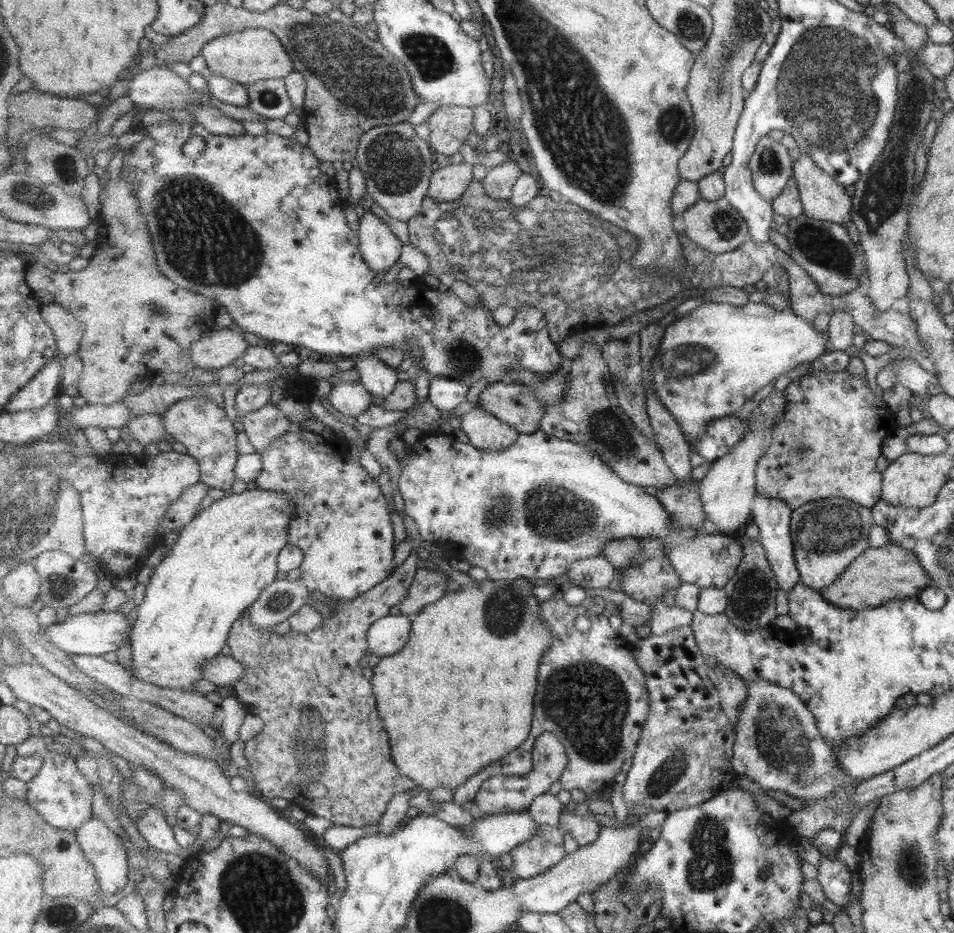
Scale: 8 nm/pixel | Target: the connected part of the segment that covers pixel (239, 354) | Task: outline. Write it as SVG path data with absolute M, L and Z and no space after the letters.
M218 329L206 333L201 339L195 341L189 351L192 361L204 369L219 369L232 365L237 358L242 359L246 350L250 347L245 338L236 330Z

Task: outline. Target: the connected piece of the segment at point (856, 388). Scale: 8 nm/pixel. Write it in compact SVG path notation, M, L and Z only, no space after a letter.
M846 370L797 377L782 392L787 405L781 413L783 420L768 434L763 453L756 462L755 494L782 500L791 511L806 502L827 497L844 498L870 509L880 498L882 479L875 471L875 459L881 455L883 438L891 436L897 427L895 412L869 390L865 379Z

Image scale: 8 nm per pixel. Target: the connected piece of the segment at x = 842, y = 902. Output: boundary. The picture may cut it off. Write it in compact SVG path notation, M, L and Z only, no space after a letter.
M821 854L815 880L821 887L825 899L838 907L845 908L849 903L851 878L852 874L847 871L843 862Z

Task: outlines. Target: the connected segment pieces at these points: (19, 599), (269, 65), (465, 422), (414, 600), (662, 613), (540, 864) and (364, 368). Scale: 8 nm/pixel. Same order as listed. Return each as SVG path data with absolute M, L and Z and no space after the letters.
M33 561L17 564L2 578L3 590L14 607L30 606L41 592L41 575Z
M247 28L240 33L221 35L208 42L202 54L207 61L207 72L225 76L246 86L255 84L259 80L284 79L295 70L284 43L273 31L265 28Z
M473 407L460 419L469 442L479 450L505 450L515 444L520 435L508 422L481 407Z
M419 566L416 577L408 592L408 597L398 606L401 614L418 614L427 605L437 602L452 588L447 587L449 576L438 569L430 570Z
M663 601L651 607L652 619L649 620L649 627L652 635L663 636L681 626L692 624L694 613L689 610L679 608L679 606L669 606Z
M544 824L536 832L536 837L523 845L516 846L510 856L514 870L521 879L529 879L544 874L564 860L567 850L563 834L555 825Z
M373 353L361 358L355 365L365 389L375 397L384 401L393 394L393 390L397 390L400 384L398 370L379 360Z

